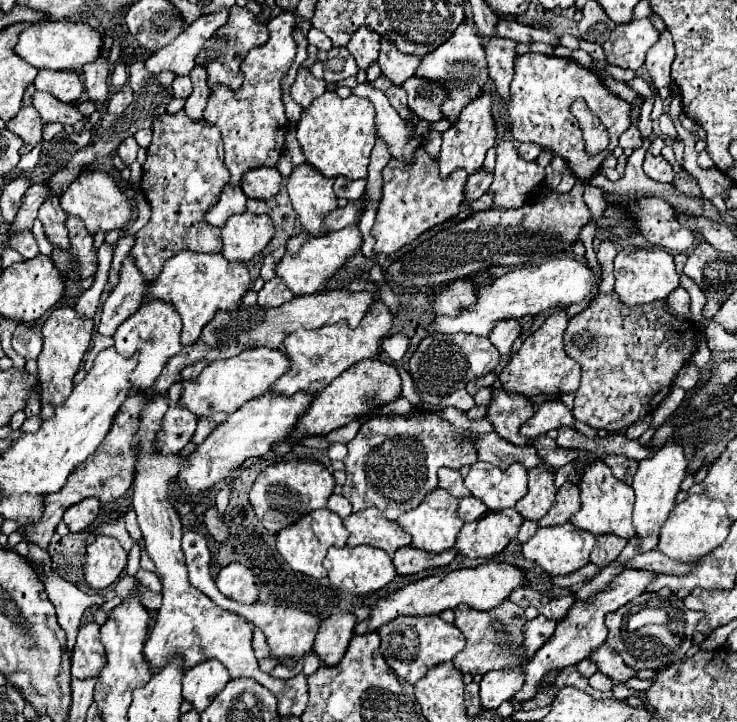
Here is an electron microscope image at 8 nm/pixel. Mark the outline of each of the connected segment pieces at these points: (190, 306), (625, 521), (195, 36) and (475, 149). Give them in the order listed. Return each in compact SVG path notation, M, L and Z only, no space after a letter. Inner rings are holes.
M184 250L164 264L160 276L148 286L146 300L164 300L176 308L176 312L182 318L180 342L182 346L188 346L198 340L202 326L208 324L216 312L236 310L248 286L250 274L242 262L228 262L220 254L196 254Z
M596 462L584 472L580 482L580 500L582 508L574 516L570 516L570 524L592 534L614 534L626 540L634 536L634 526L632 526L634 490L628 484L614 478L612 470L604 462Z
M222 8L216 14L210 16L200 16L194 20L190 26L184 28L184 32L172 42L166 44L164 48L156 50L148 60L146 60L146 70L150 74L160 74L160 72L172 72L174 76L188 76L190 70L194 68L194 58L204 46L204 42L228 20L228 10Z
M482 92L472 104L468 104L462 114L460 114L460 122L456 122L454 126L450 126L444 134L442 134L442 152L440 152L440 176L448 178L454 170L466 170L468 174L478 172L482 168L484 156L486 152L494 146L496 142L496 126L490 114L490 106L492 106L492 98L488 92Z

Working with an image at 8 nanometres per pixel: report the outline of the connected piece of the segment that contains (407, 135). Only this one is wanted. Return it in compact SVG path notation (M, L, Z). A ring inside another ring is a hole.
M364 82L364 84L354 86L352 94L368 98L374 104L374 108L376 108L376 136L388 144L390 156L396 160L402 160L404 164L412 164L414 152L422 144L422 138L416 136L414 130L408 130L406 122L390 106L384 92L372 88L370 82Z

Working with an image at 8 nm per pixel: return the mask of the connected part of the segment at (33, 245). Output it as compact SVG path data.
M31 230L17 232L15 236L8 240L8 245L20 252L24 260L36 258L40 254L38 244Z

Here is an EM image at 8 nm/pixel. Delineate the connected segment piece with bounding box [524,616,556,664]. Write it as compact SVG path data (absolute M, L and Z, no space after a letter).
M538 616L530 622L526 622L524 626L524 648L526 648L526 660L524 664L530 660L530 656L552 636L556 628L556 622L544 618L544 616Z

